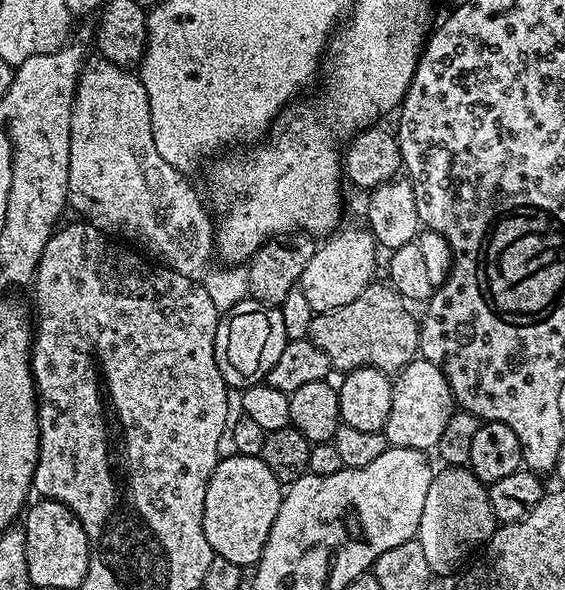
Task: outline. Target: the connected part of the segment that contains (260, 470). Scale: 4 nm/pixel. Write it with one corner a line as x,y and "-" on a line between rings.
234,455
220,459
214,473
208,478
204,502
204,532
206,541
210,541
212,546
213,556
221,555
243,569
255,565
266,545
266,537
270,537
270,525
274,525
274,517
278,517
281,498
281,483
274,473
270,473
270,465
266,465
259,455

